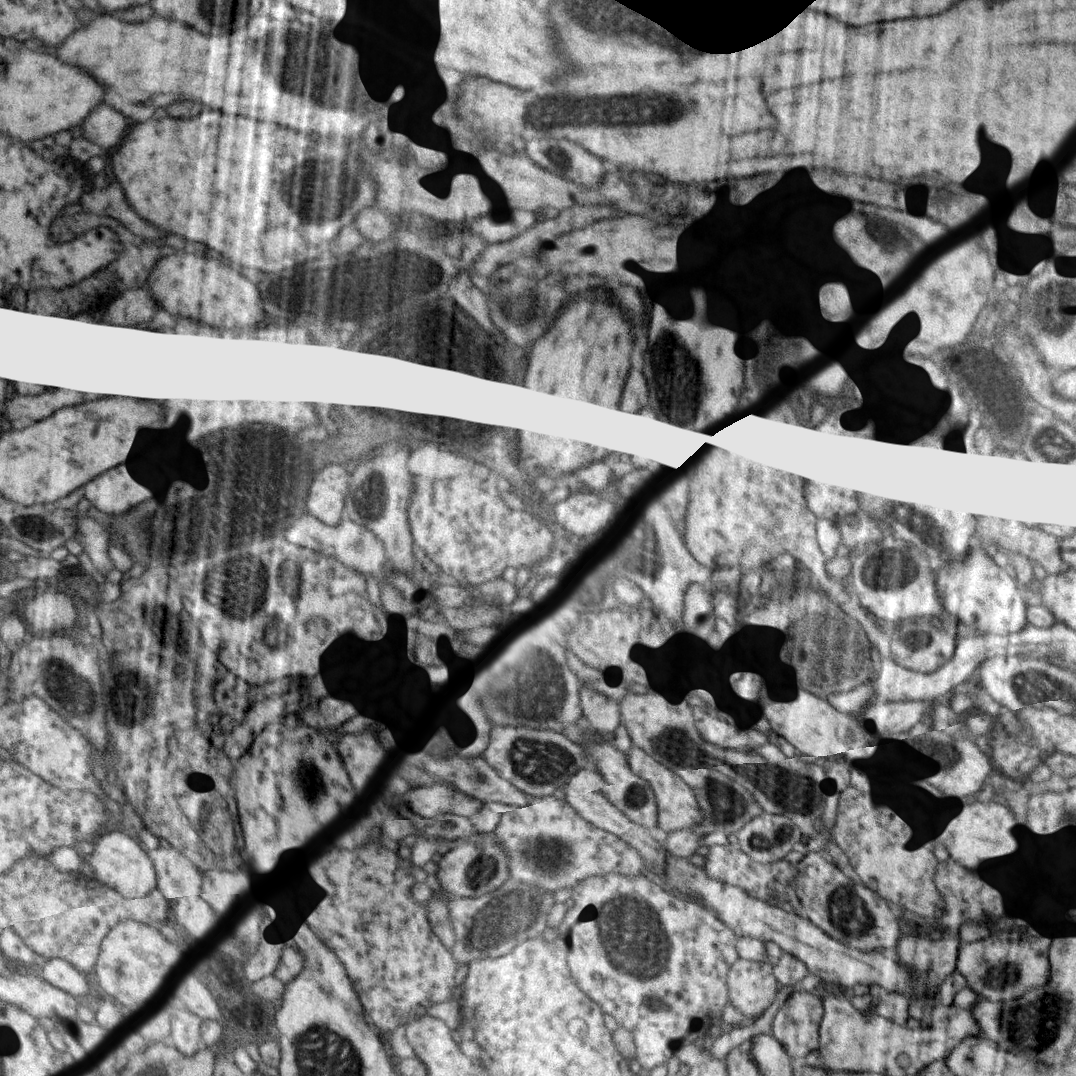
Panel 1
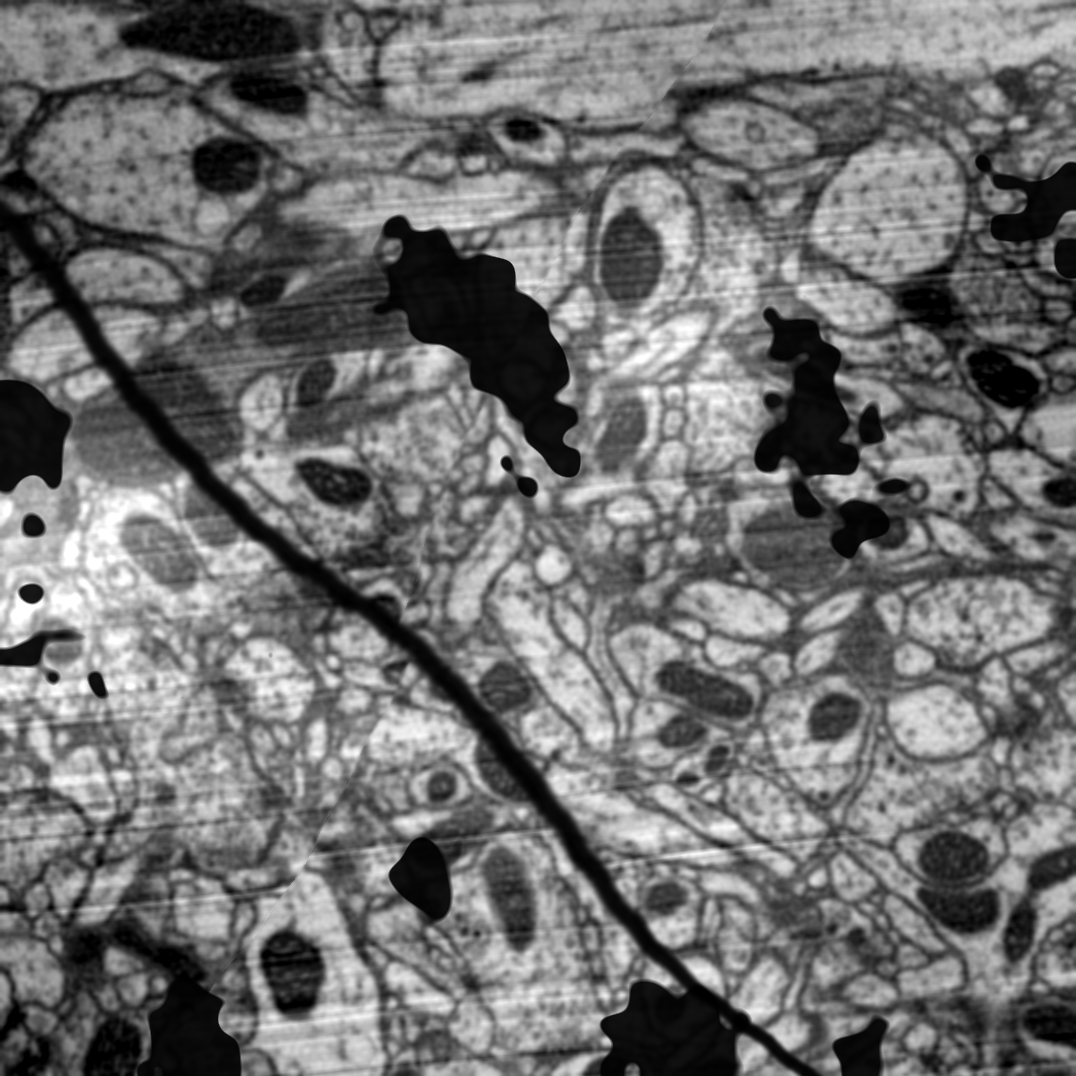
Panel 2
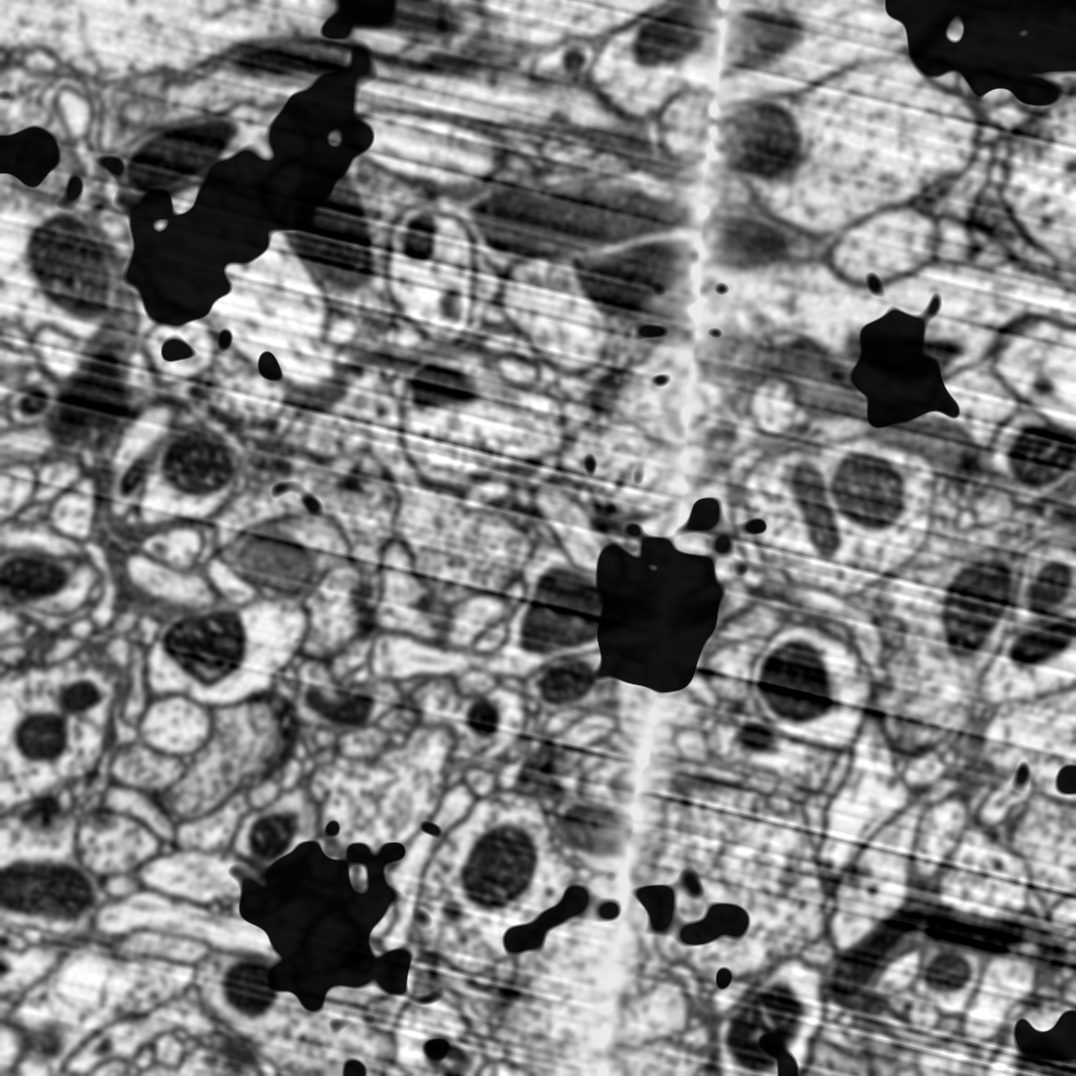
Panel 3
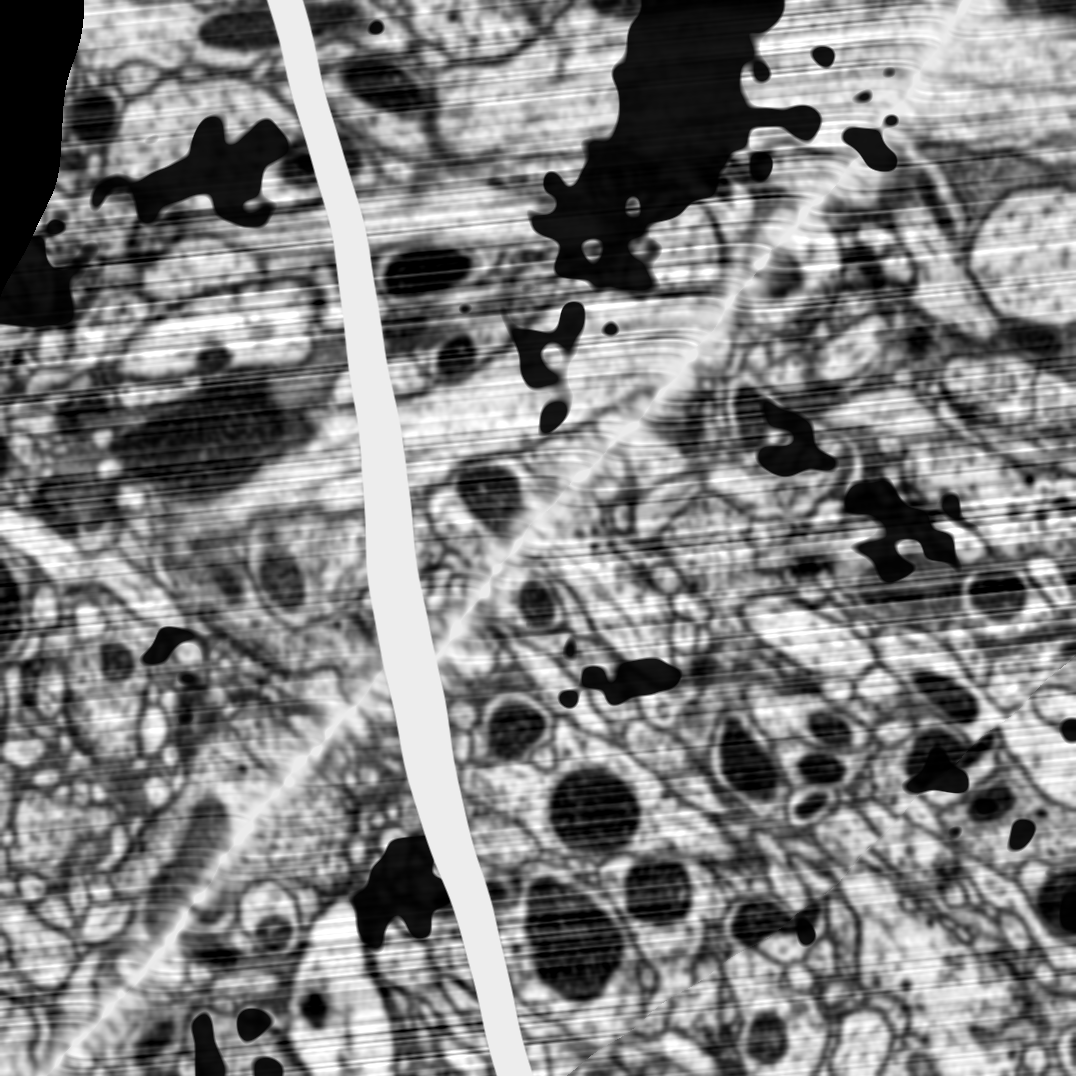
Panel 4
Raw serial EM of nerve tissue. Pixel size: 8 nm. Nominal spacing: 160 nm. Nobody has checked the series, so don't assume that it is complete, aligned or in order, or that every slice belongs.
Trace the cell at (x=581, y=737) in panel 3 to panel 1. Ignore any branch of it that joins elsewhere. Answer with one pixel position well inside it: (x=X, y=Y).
(x=426, y=802)

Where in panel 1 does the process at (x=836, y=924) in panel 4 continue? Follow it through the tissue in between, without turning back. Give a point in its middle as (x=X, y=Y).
(x=796, y=1031)

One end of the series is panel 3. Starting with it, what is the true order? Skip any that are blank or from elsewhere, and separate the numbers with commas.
3, 1, 2, 4

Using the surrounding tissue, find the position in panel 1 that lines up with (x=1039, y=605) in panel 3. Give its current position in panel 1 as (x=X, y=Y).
(x=63, y=677)

